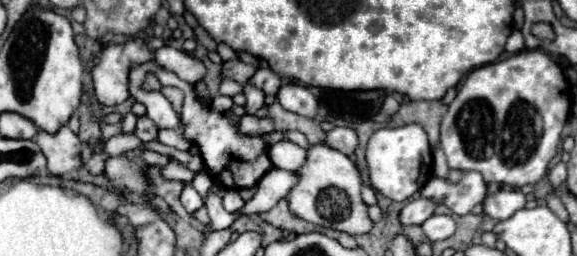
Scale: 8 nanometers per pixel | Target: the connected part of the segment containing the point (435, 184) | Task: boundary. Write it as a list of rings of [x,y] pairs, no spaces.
[[[465,171],[463,179],[455,185],[435,177],[427,181],[421,191],[427,199],[437,199],[443,205],[447,205],[457,215],[467,215],[475,205],[479,205],[487,193],[487,183],[483,181],[481,173],[477,171]]]

